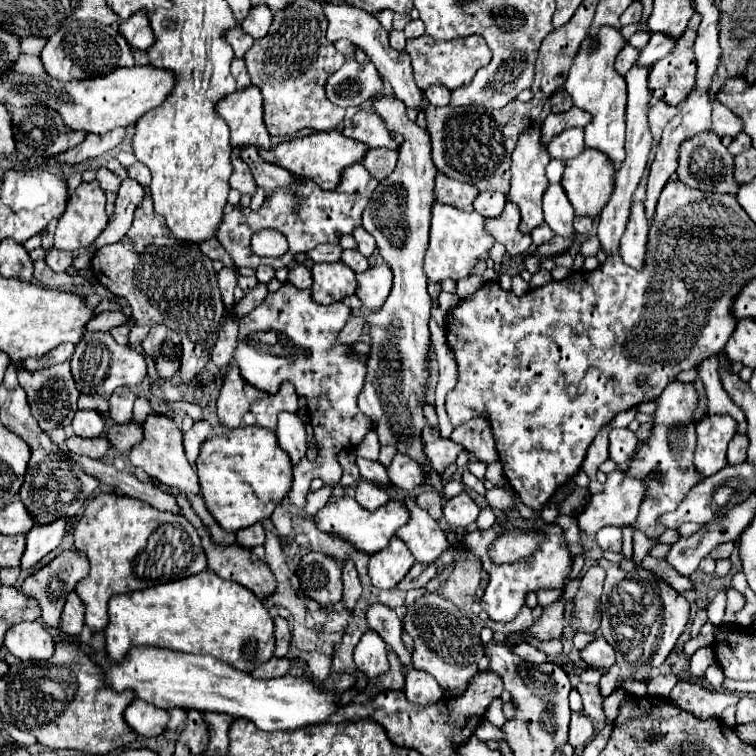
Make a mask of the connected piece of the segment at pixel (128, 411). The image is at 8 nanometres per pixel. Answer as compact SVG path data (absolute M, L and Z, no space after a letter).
M117 388L111 398L109 398L109 416L115 424L119 422L127 422L133 416L133 402L135 402L135 394L131 388Z

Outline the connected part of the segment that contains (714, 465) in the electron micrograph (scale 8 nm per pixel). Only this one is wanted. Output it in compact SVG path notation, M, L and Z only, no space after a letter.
M705 416L697 422L697 446L695 446L695 470L701 480L719 472L727 460L727 444L735 436L735 420L729 416Z

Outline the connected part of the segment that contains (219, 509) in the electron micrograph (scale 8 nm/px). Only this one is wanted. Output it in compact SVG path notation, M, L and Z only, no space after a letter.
M239 426L237 430L227 430L221 436L205 440L195 466L205 506L225 532L237 532L255 522L267 520L285 498L285 494L291 490L293 480L291 460L287 460L287 454L279 448L279 444L275 444L275 434L267 432L265 428L261 430L259 426Z

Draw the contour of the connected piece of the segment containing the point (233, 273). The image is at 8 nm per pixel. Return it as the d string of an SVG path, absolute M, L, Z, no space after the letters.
M221 268L219 274L217 274L217 280L219 280L219 288L221 288L221 294L223 294L223 302L225 306L229 308L231 304L235 304L233 300L233 290L237 286L237 278L239 278L239 272L235 268Z

